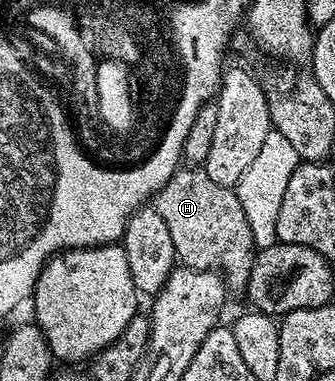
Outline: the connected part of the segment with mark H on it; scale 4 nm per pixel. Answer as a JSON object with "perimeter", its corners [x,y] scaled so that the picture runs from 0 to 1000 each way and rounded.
{"perimeter":[[[537,444],[463,509],[457,541],[516,619],[522,677],[543,698],[573,701],[579,711],[639,706],[666,724],[681,766],[734,766],[767,643],[731,549],[719,549],[719,528],[693,493],[648,486],[603,444]]]}

